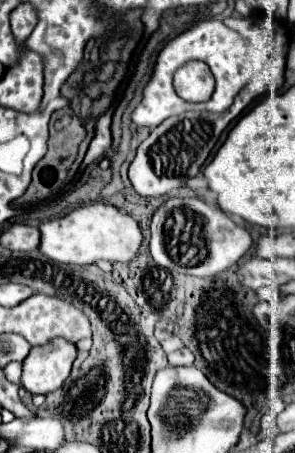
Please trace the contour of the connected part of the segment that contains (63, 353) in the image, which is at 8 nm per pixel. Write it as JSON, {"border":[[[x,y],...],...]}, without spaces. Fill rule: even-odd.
{"border":[[[50,341],[40,347],[32,347],[30,357],[24,361],[20,385],[32,395],[48,395],[56,391],[76,359],[76,345],[68,341]]]}

